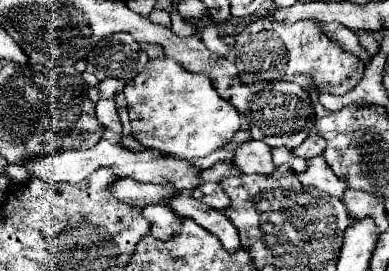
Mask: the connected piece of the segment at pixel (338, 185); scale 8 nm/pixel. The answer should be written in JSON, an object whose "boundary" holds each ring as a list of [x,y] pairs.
{"boundary":[[[322,155],[308,159],[306,171],[298,173],[298,179],[306,187],[316,187],[318,191],[324,191],[336,199],[342,199],[342,195],[346,191],[346,183],[334,175],[334,171],[328,167],[328,163]]]}

